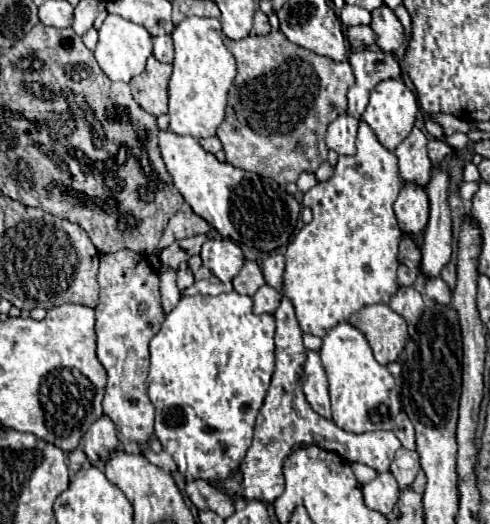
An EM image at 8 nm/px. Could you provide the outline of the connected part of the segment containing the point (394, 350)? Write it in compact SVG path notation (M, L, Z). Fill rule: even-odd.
M386 304L364 306L352 314L348 322L366 336L374 358L384 366L398 358L409 338L404 318Z

